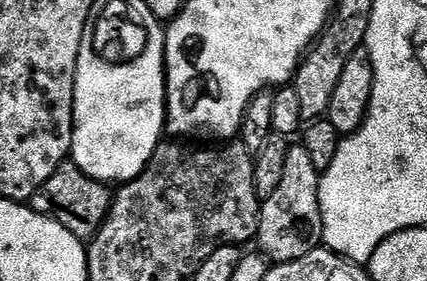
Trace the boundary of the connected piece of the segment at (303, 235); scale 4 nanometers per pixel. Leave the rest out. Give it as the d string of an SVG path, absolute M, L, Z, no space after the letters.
M301 143L291 144L280 184L269 199L262 202L262 213L258 216L256 245L263 257L274 263L295 261L322 245L319 180L320 170L312 164L305 147Z

